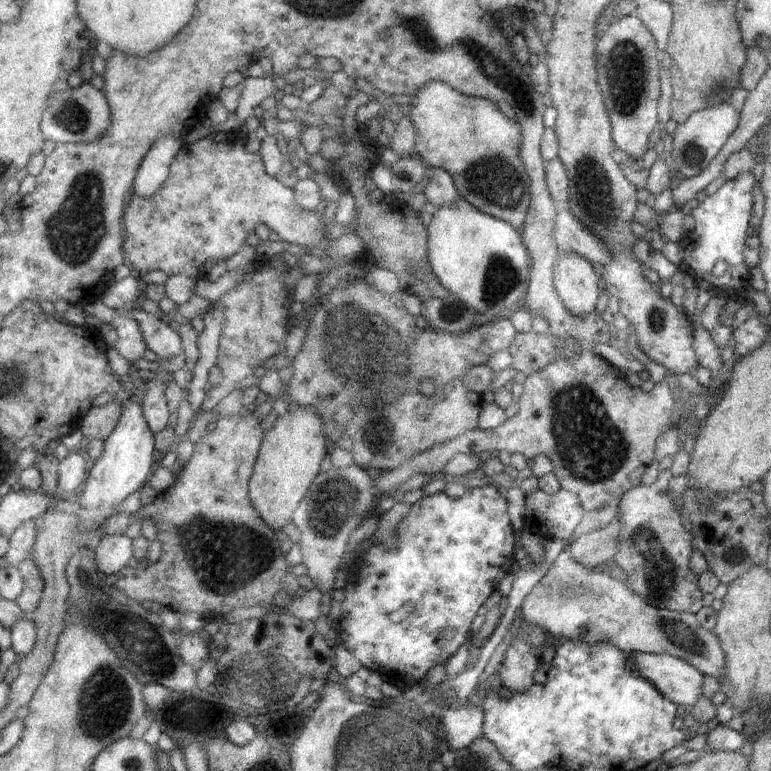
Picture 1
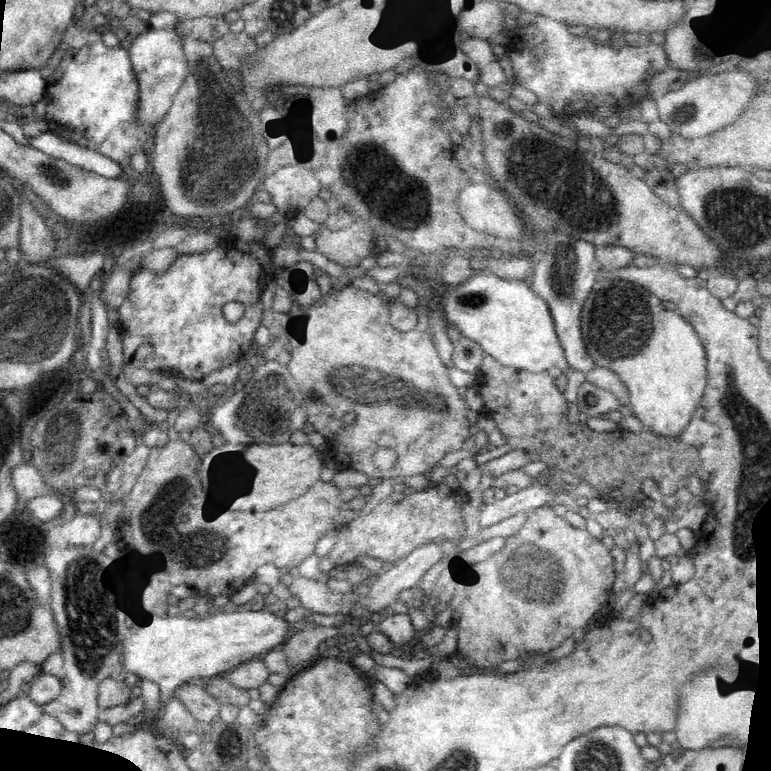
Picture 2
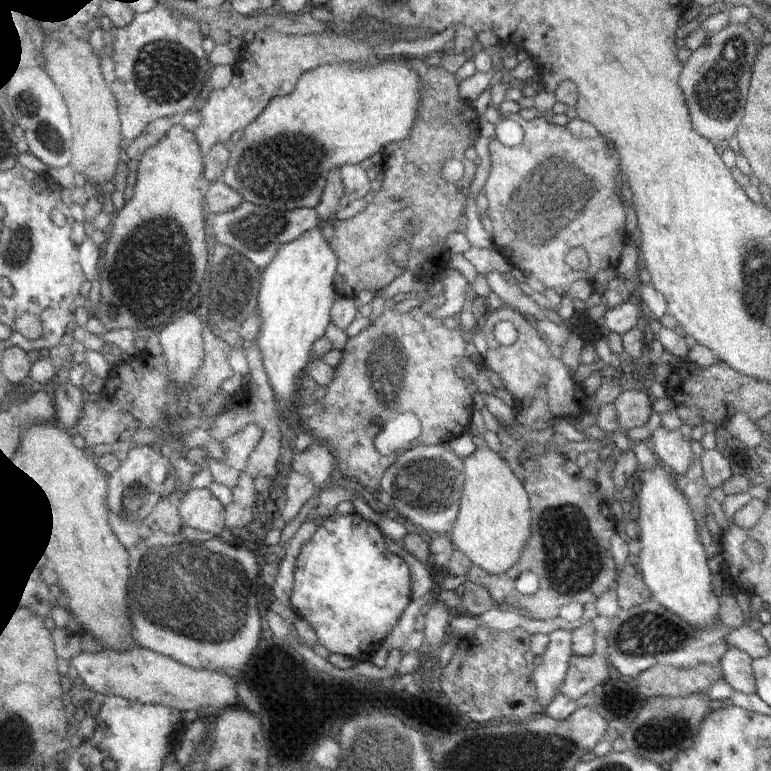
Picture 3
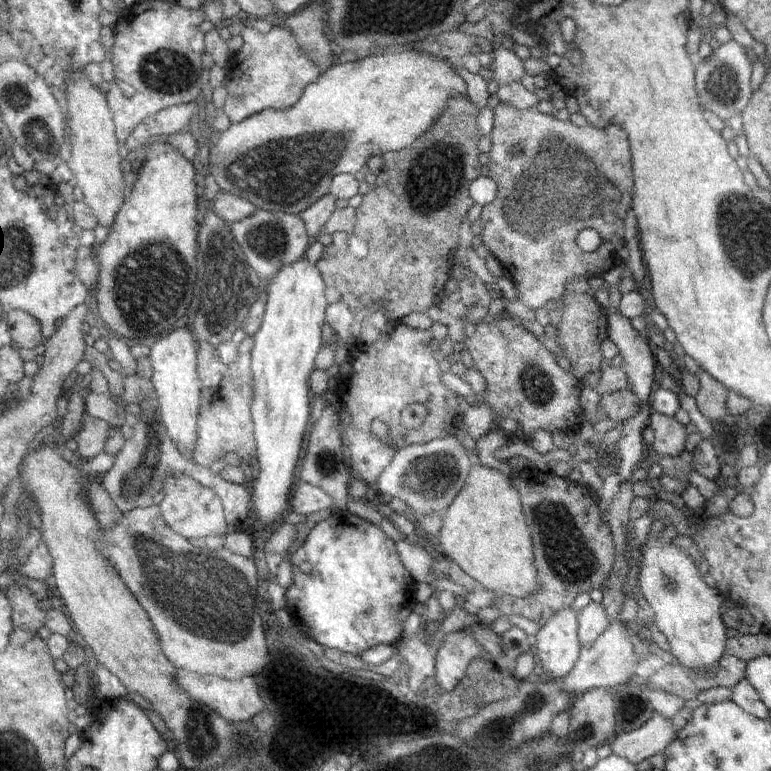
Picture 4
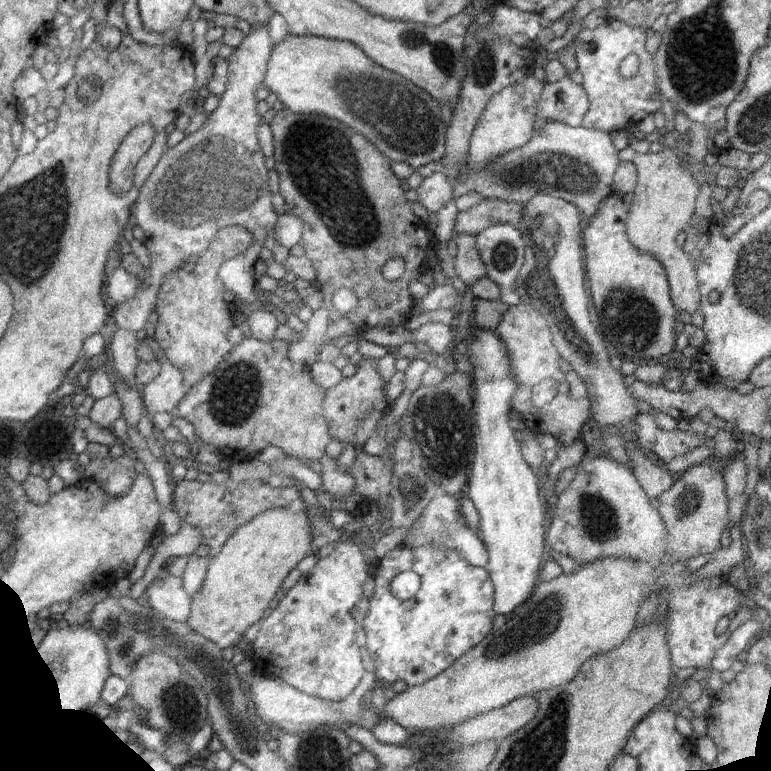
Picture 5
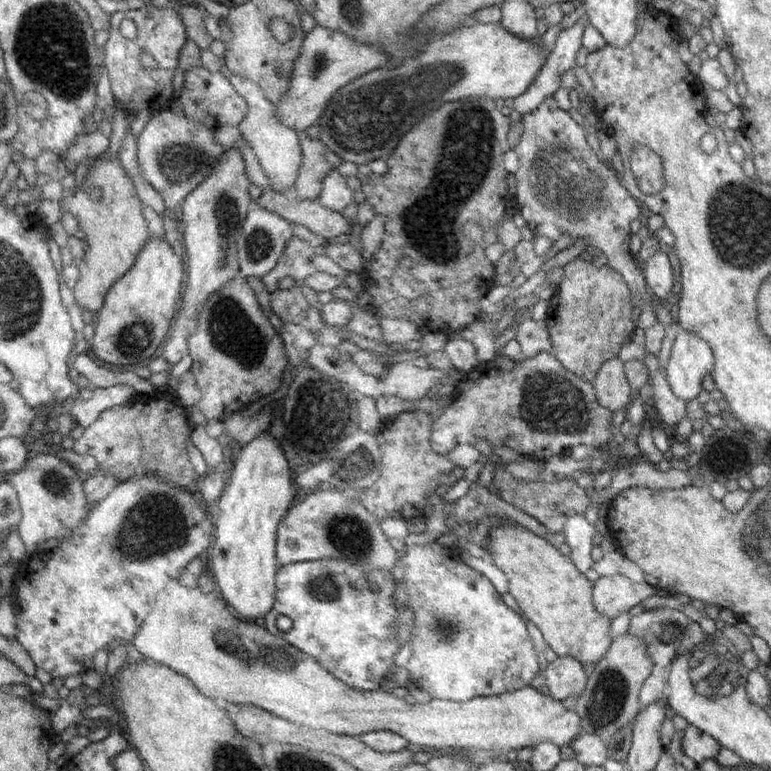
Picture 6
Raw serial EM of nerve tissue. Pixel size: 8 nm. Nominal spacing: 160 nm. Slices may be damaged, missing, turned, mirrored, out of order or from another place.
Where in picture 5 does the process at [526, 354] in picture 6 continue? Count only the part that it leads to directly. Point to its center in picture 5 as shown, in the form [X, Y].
[216, 178]

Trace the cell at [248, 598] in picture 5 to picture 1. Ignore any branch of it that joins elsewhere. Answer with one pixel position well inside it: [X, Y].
[290, 455]

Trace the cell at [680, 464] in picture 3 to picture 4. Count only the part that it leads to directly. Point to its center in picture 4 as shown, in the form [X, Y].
[669, 434]

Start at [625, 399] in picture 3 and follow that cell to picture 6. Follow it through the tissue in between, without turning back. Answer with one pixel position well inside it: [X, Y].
[611, 387]

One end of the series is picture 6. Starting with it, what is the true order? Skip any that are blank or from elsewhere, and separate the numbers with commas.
6, 5, 4, 3, 2, 1

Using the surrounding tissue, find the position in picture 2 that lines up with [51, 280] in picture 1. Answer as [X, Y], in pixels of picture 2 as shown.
[424, 739]

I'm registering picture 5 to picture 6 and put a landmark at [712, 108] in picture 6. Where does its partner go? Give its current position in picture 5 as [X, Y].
[52, 112]

